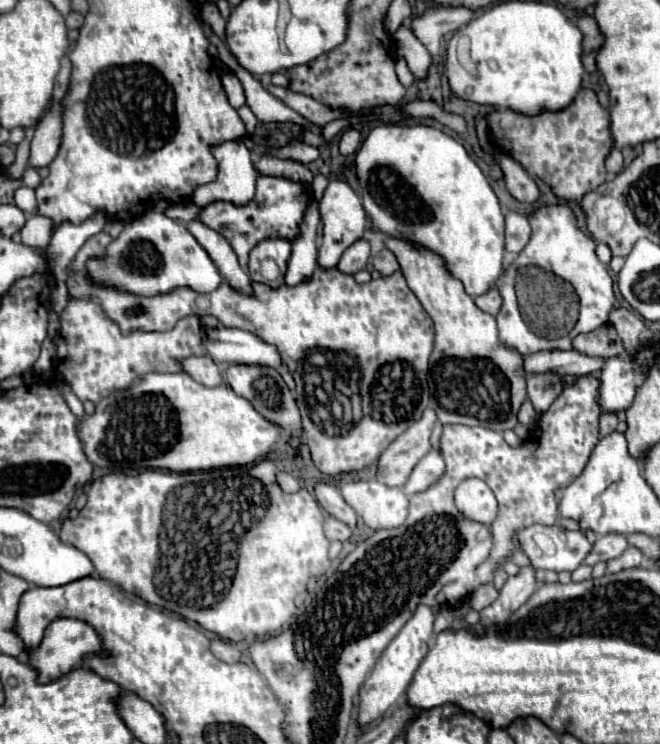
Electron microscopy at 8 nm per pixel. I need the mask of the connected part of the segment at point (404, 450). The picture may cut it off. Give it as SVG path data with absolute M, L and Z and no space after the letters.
M424 410L422 418L414 422L386 452L382 452L378 460L378 472L376 480L386 486L404 486L412 468L418 464L418 460L430 450L430 432L436 422L434 410Z

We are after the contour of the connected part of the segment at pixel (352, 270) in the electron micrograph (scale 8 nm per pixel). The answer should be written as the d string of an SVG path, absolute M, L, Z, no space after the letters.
M356 240L350 248L344 250L338 268L346 274L356 274L358 270L364 270L370 256L370 244L366 240Z

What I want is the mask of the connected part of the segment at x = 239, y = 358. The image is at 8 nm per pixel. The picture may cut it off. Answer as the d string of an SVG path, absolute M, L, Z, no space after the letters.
M208 330L204 338L204 348L216 364L258 364L270 368L282 366L282 358L274 346L244 330Z

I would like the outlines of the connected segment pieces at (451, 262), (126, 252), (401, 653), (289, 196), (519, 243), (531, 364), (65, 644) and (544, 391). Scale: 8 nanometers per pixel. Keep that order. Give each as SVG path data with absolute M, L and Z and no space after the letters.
M380 124L370 130L356 152L356 172L362 186L362 200L374 228L384 234L422 242L446 260L448 270L456 276L470 296L482 296L496 286L504 272L504 216L498 198L486 176L468 156L462 144L430 126L396 126Z
M162 204L128 222L120 236L106 246L104 256L90 258L86 262L86 276L92 284L138 296L160 296L182 286L188 286L200 294L208 294L222 284L222 274L208 252L182 222L164 214Z
M418 606L418 610L414 612L414 616L404 624L404 628L396 634L396 638L386 646L386 650L382 652L380 660L376 662L376 666L372 668L370 676L366 678L366 682L360 688L358 694L358 726L366 728L374 722L378 722L390 706L394 706L404 694L406 688L410 686L410 680L414 678L414 672L418 670L418 664L424 660L430 642L432 642L432 624L434 624L434 614L428 606Z
M258 176L256 196L246 206L234 206L230 202L212 202L200 212L200 220L226 236L230 246L234 248L242 270L248 272L248 254L250 250L264 238L288 238L292 240L298 234L298 224L302 222L302 214L310 202L310 192L306 186L274 176Z
M520 212L506 214L506 250L518 254L530 240L530 222Z
M554 350L554 352L536 352L530 356L524 356L522 368L526 374L558 372L560 376L564 376L564 374L584 376L584 374L596 374L602 368L602 364L604 362L600 358L590 358L576 350L568 350L568 352Z
M58 618L48 624L40 646L28 650L28 664L38 672L38 682L48 684L50 680L58 680L82 666L88 656L102 656L102 652L106 652L106 648L102 648L102 638L90 628L90 624L74 618Z
M532 374L528 378L528 400L538 414L546 412L554 398L564 390L558 374Z

